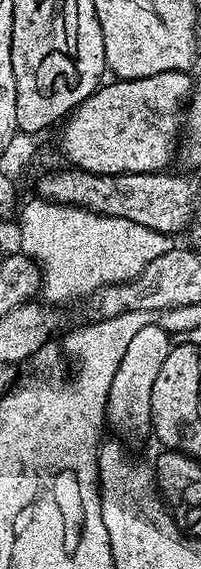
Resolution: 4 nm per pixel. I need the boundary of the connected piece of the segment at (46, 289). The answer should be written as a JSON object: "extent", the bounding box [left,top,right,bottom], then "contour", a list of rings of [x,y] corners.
{"extent":[19,199,174,302],"contour":[[[33,199],[19,210],[20,245],[19,248],[27,257],[37,262],[42,270],[42,297],[45,302],[64,301],[67,297],[84,297],[105,289],[108,285],[120,285],[132,281],[147,265],[154,263],[158,255],[170,251],[174,241],[167,233],[152,231],[142,227],[142,223],[130,223],[130,219],[103,217],[73,205],[59,205],[53,201]]]}

